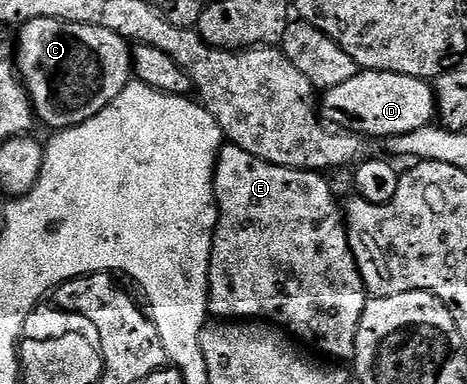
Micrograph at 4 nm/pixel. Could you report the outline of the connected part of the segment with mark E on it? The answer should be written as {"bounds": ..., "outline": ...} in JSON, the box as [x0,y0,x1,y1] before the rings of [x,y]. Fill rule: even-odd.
{"bounds":[209,142,368,362],"outline":[[[229,142],[223,143],[222,147],[218,149],[218,162],[214,166],[214,201],[218,203],[218,225],[214,231],[214,245],[210,255],[209,311],[213,315],[215,312],[218,315],[215,317],[218,318],[257,318],[262,322],[273,322],[275,325],[289,330],[299,341],[307,340],[308,343],[315,344],[326,355],[323,357],[333,358],[338,362],[350,362],[354,358],[356,334],[360,326],[360,318],[366,309],[368,293],[350,249],[349,240],[345,238],[330,240],[330,184],[322,176],[325,175],[318,170],[285,168],[276,166],[272,162],[264,162],[260,158],[248,154],[248,150],[240,150],[240,146]]]}

